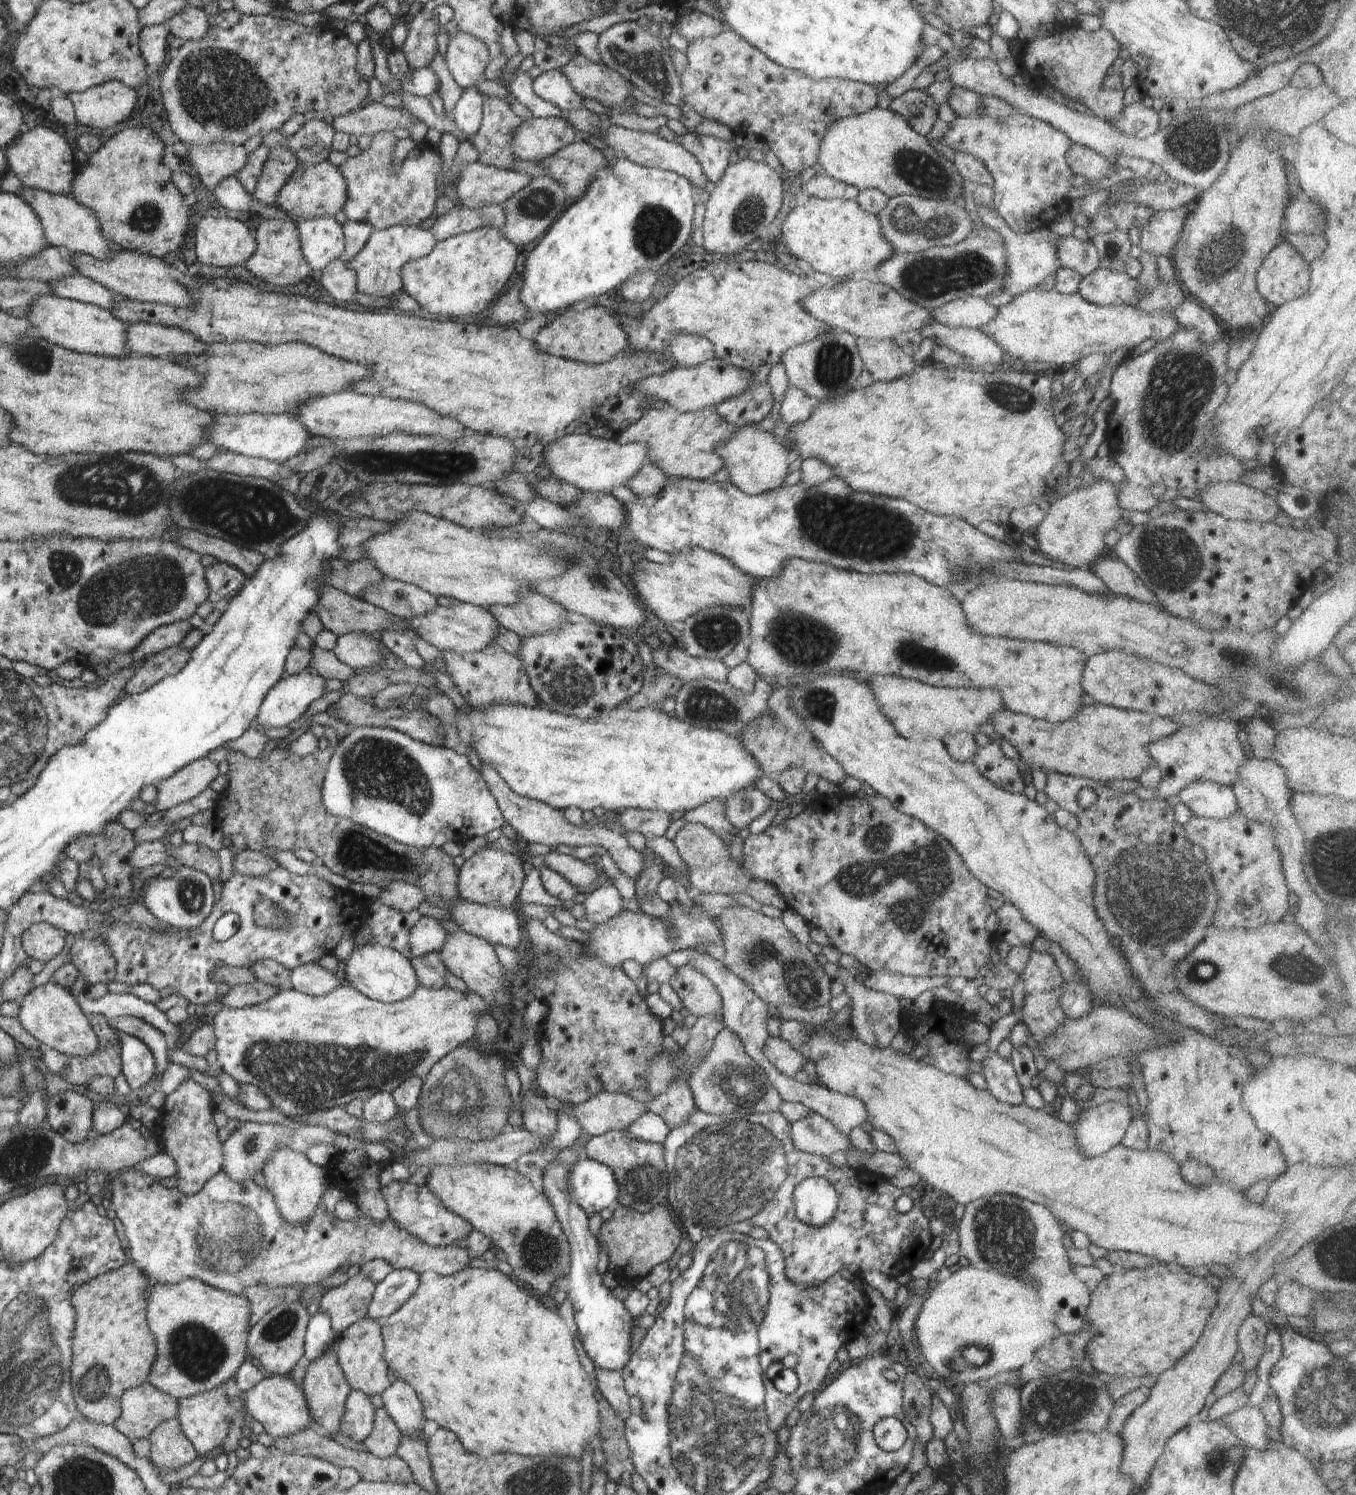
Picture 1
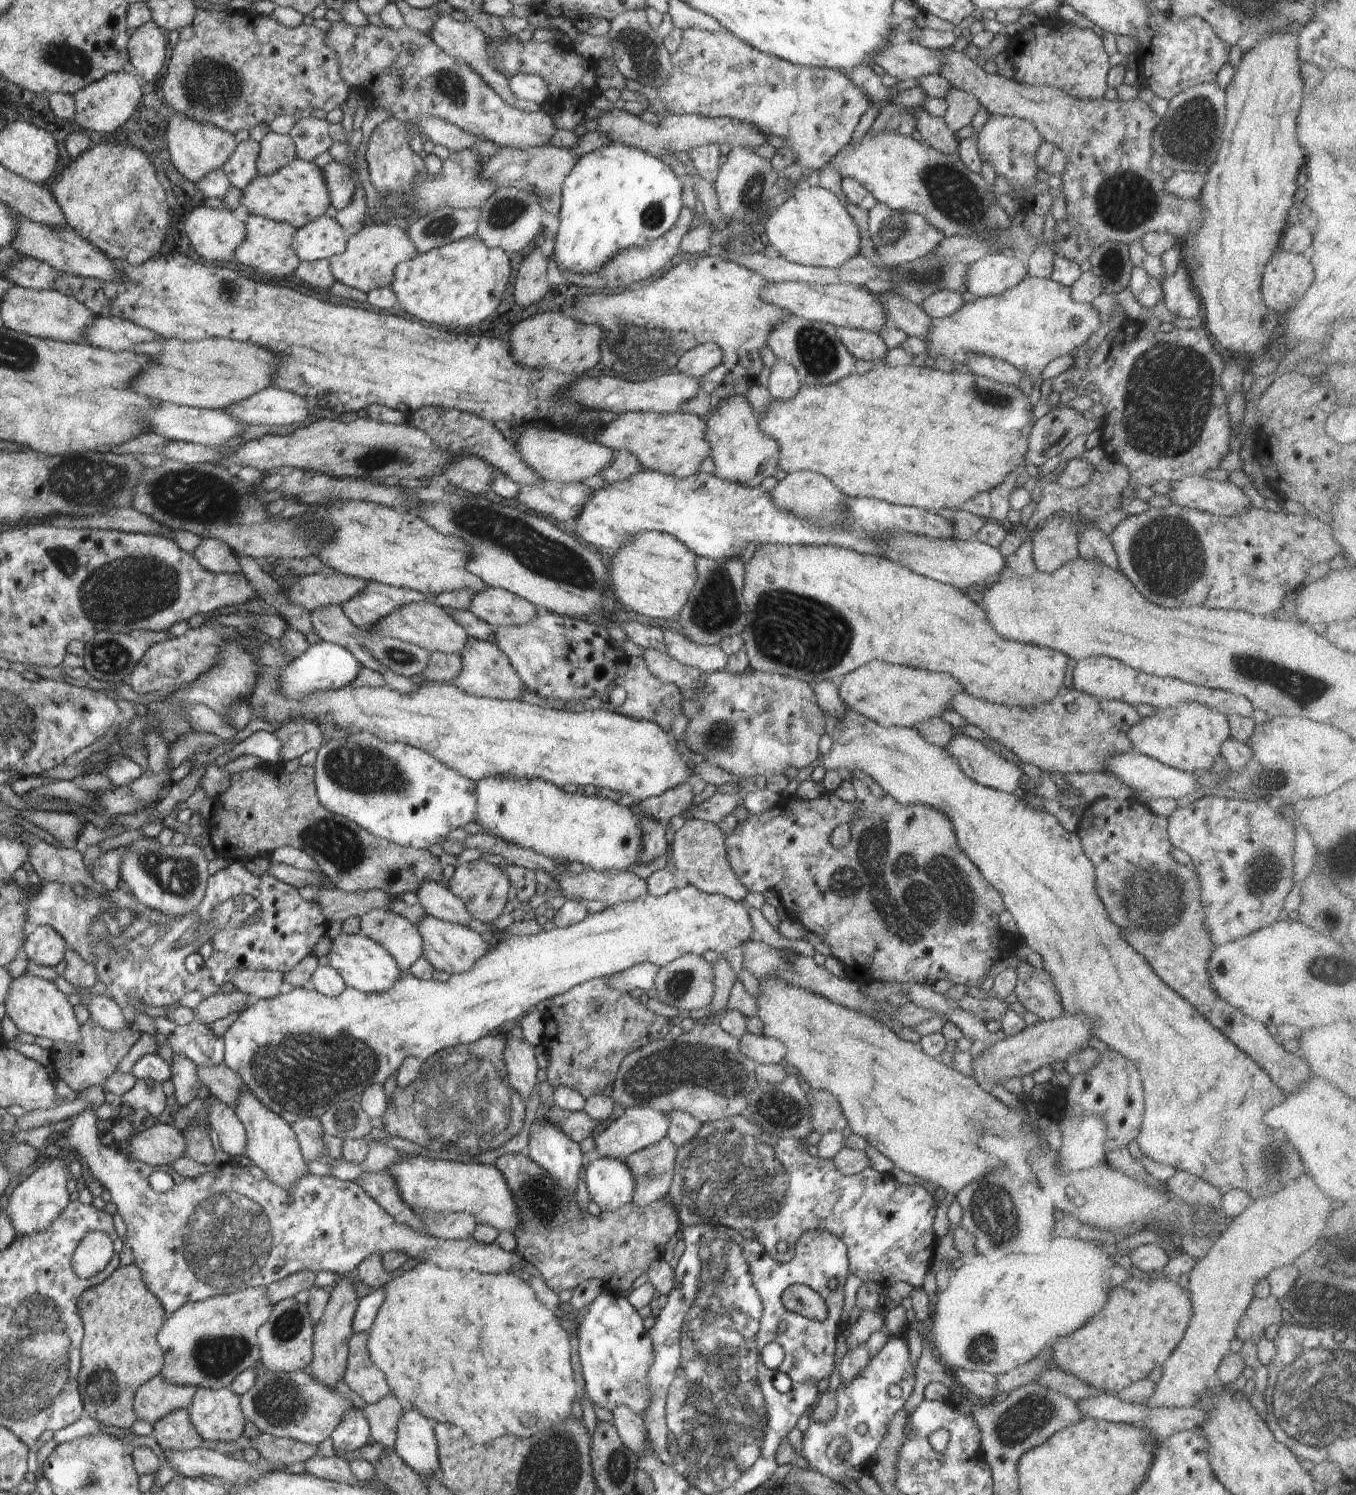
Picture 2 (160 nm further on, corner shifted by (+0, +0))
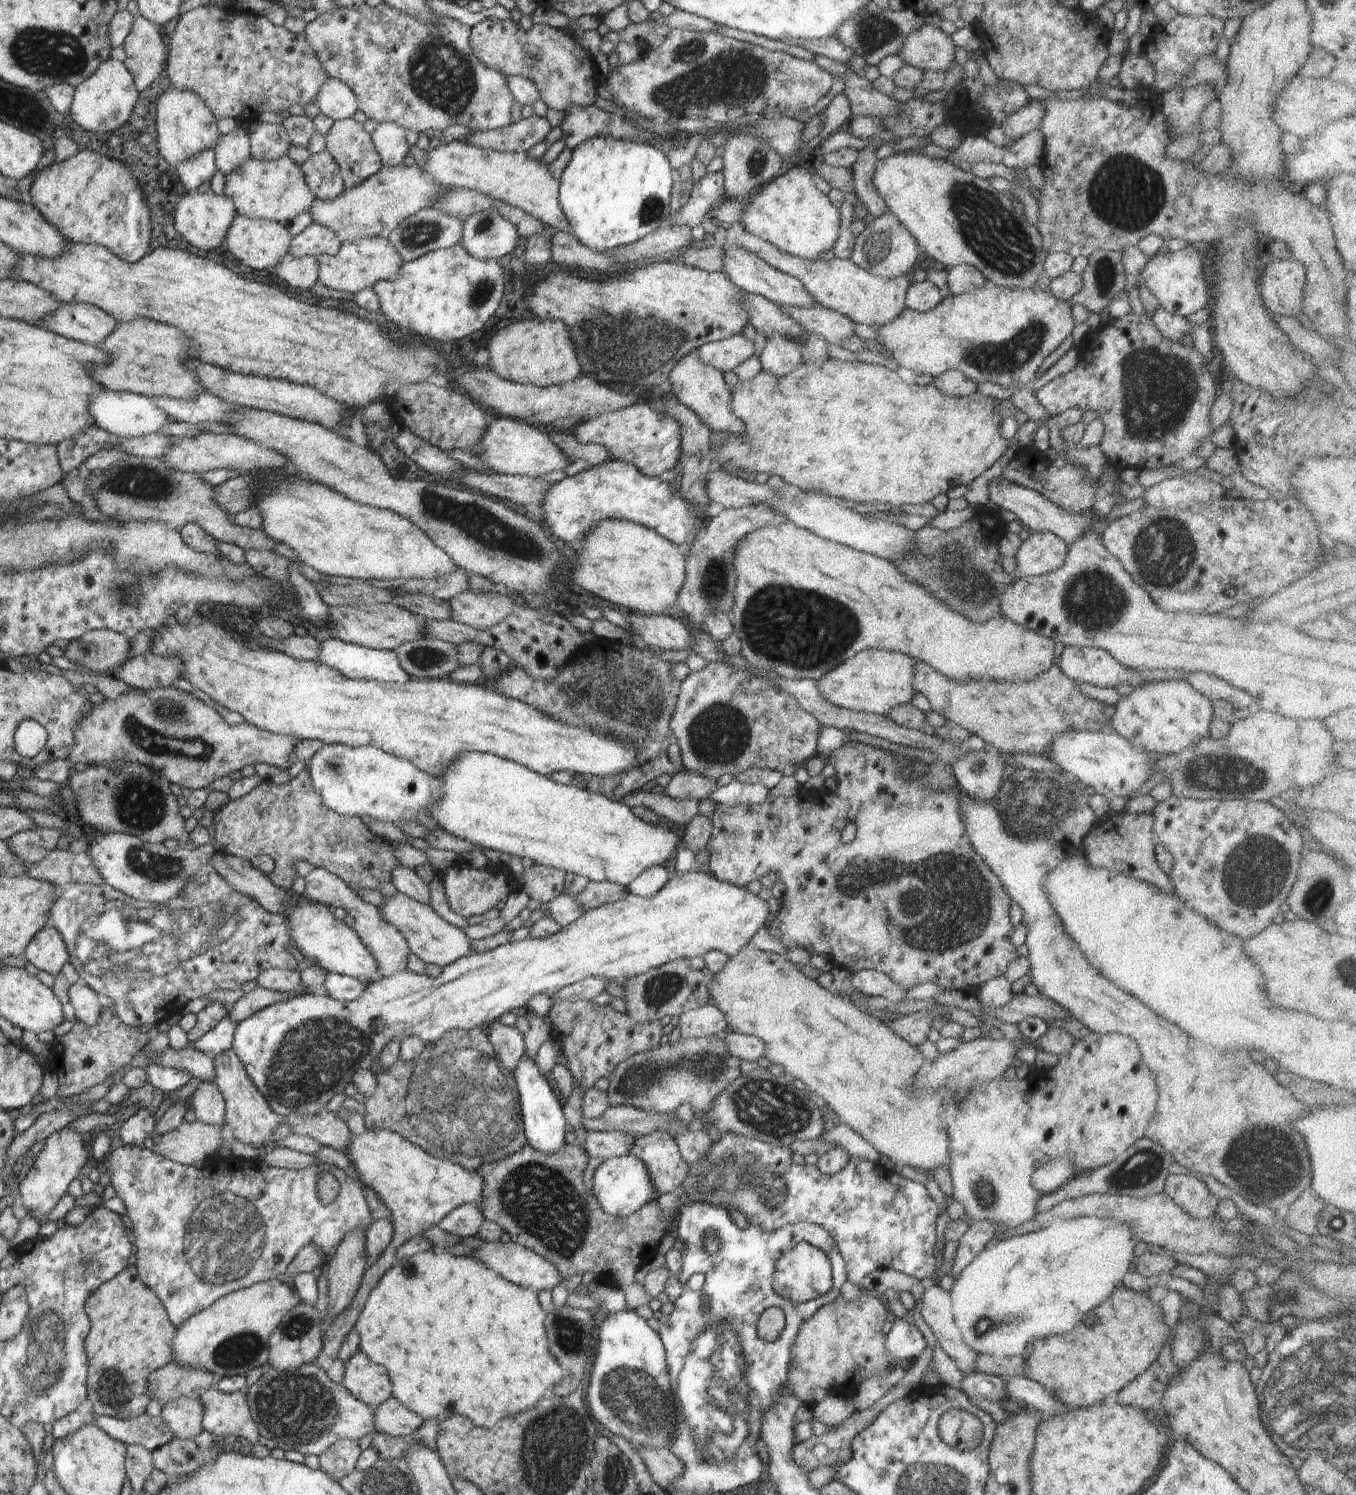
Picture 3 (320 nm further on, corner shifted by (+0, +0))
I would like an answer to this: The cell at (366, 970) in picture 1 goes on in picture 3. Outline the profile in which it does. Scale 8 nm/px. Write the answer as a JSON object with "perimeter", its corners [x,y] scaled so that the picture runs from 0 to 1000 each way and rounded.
{"perimeter":[[[218,598],[218,603],[210,605],[210,611],[213,627],[230,645],[240,647],[243,651],[257,652],[266,656],[279,656],[282,653],[279,652],[277,643],[271,634],[267,631],[261,621],[257,620],[254,616],[246,613],[246,610],[235,603],[231,603],[225,598]]]}

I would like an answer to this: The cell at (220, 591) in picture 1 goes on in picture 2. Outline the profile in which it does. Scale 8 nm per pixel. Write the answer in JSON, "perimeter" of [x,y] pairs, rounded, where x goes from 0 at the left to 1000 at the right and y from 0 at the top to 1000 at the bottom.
{"perimeter":[[[159,360],[148,361],[142,371],[155,383],[159,384],[178,383],[175,375],[175,371],[163,361]]]}

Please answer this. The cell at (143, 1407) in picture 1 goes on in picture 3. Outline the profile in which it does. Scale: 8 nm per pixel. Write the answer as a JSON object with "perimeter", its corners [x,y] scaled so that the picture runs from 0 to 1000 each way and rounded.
{"perimeter":[[[125,910],[122,914],[112,918],[109,921],[108,929],[110,934],[119,939],[131,935],[143,933],[147,934],[161,924],[156,918],[135,914],[130,910]]]}

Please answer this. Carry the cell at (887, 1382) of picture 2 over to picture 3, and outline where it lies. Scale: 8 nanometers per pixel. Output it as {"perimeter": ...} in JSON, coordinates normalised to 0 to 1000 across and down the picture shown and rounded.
{"perimeter":[[[665,880],[659,884],[656,891],[653,893],[653,901],[657,911],[657,916],[663,914],[665,910],[676,909],[683,900],[684,898],[679,890]]]}

